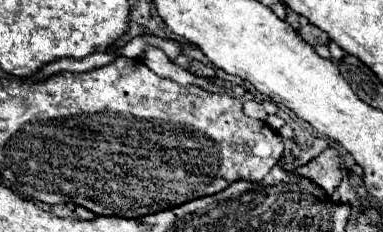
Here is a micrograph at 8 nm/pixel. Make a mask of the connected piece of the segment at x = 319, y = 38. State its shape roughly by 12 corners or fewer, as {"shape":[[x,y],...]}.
{"shape":[[315,24],[301,26],[299,36],[311,46],[327,44],[327,36]]}

